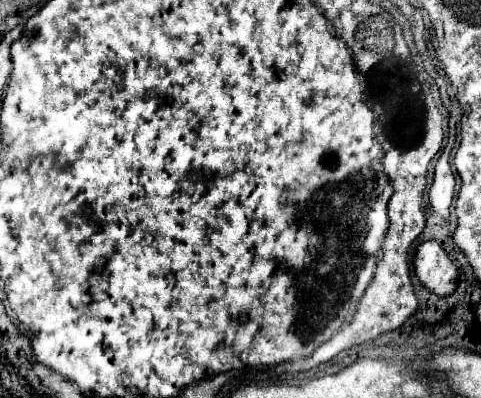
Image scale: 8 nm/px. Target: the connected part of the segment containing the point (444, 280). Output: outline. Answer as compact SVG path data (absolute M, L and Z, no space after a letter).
M424 241L416 249L414 273L420 283L434 295L446 297L456 289L458 269L436 241Z

